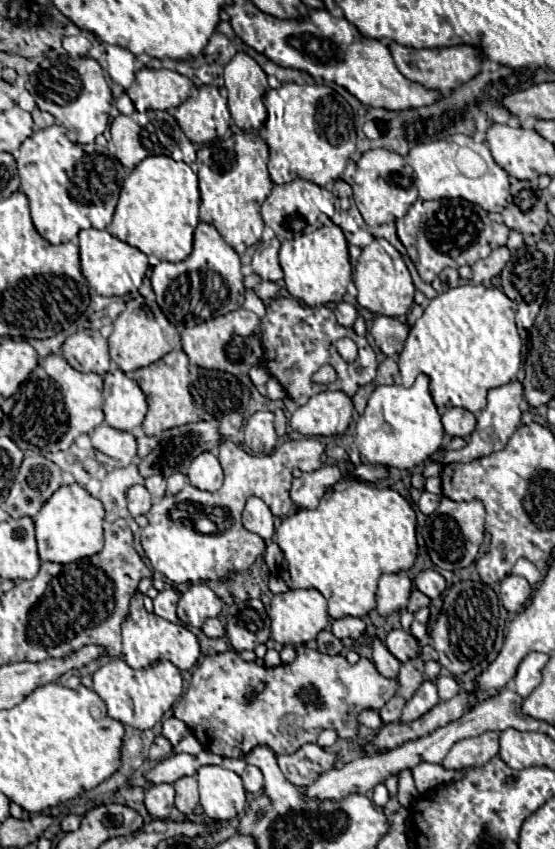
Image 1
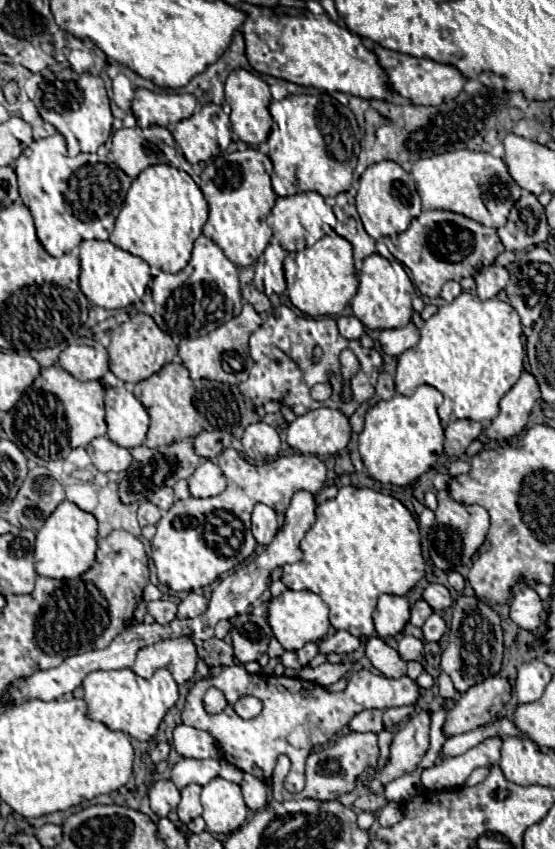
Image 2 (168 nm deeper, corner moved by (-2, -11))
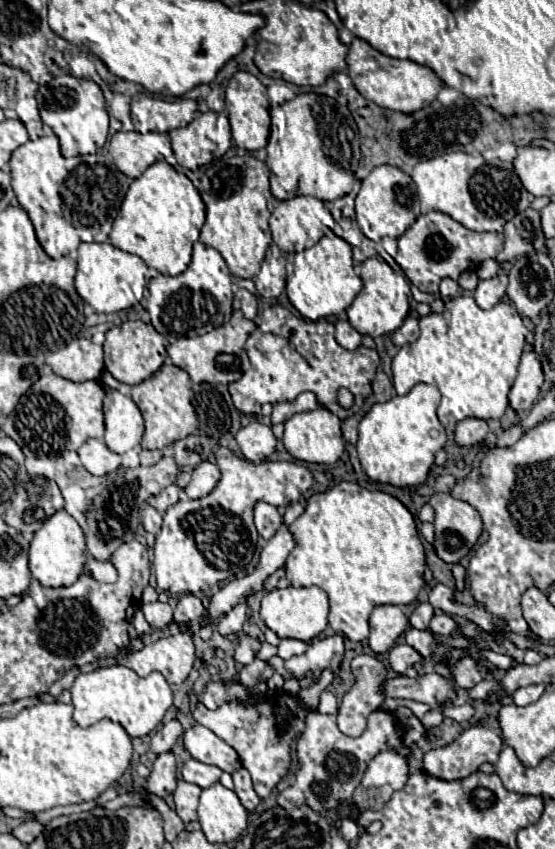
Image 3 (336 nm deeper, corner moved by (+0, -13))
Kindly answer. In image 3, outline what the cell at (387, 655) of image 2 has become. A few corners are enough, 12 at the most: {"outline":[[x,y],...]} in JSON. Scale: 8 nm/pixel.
{"outline":[[408,644],[390,650],[390,668],[404,674],[422,656]]}

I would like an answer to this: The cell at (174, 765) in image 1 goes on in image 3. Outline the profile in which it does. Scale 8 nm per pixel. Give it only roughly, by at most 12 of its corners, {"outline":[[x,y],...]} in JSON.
{"outline":[[190,758],[182,778],[200,788],[216,784],[222,776],[218,766]]}

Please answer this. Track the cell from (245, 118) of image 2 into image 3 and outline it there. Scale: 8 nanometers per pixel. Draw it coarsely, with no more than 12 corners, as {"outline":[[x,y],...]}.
{"outline":[[250,72],[232,76],[226,110],[238,148],[268,144],[266,86]]}

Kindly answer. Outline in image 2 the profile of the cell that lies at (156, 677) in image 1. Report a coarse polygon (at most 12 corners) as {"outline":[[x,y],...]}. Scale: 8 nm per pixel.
{"outline":[[168,670],[84,678],[88,716],[150,740],[178,700]]}

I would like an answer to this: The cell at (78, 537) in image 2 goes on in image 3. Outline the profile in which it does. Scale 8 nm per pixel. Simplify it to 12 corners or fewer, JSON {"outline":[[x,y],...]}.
{"outline":[[50,516],[28,550],[32,578],[72,586],[86,562],[84,532]]}

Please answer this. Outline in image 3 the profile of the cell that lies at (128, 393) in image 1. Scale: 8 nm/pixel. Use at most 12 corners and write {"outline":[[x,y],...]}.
{"outline":[[105,390],[104,442],[116,454],[144,436],[138,406]]}

